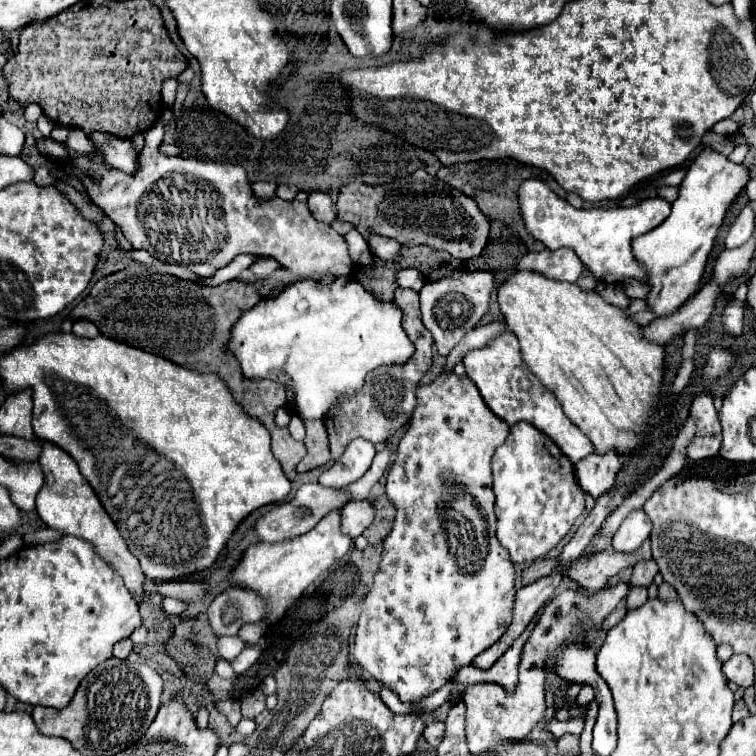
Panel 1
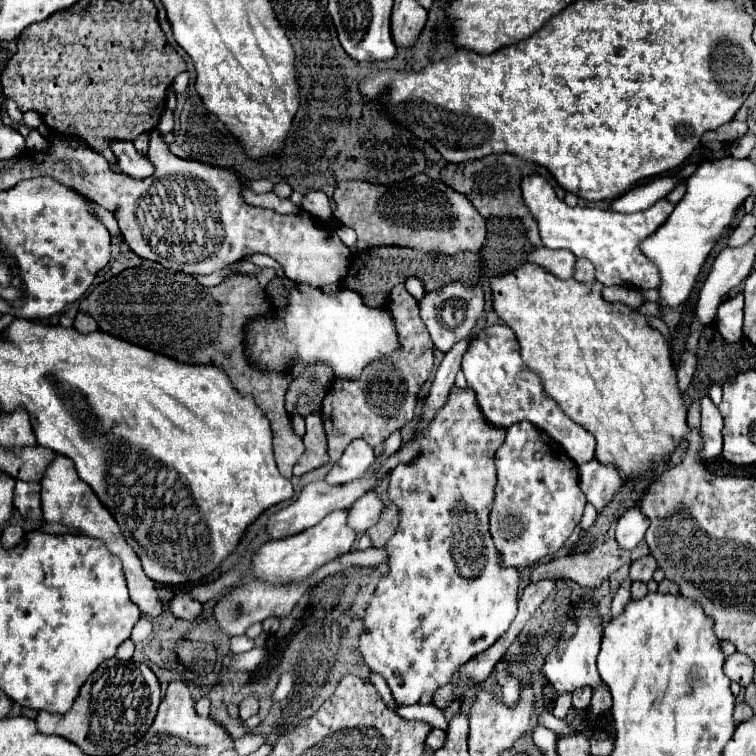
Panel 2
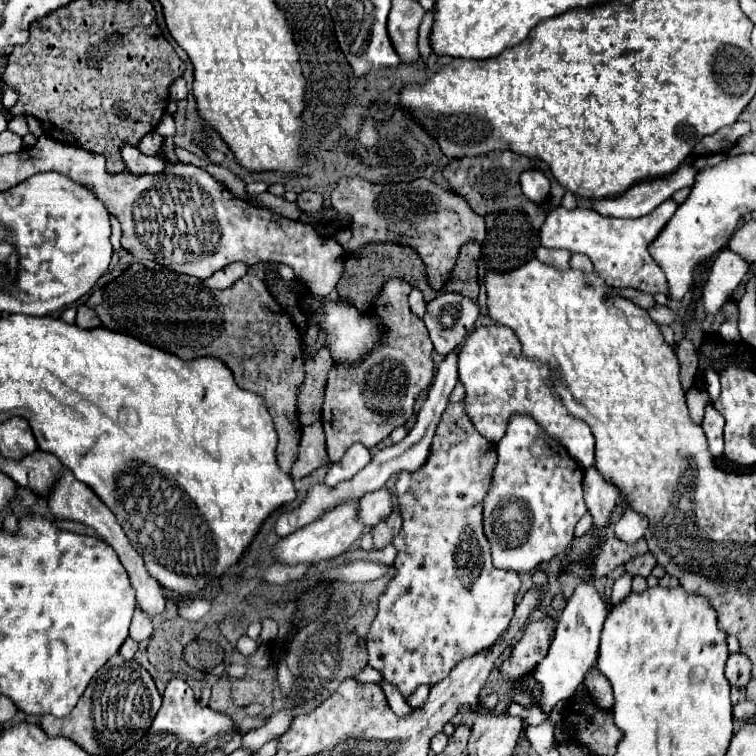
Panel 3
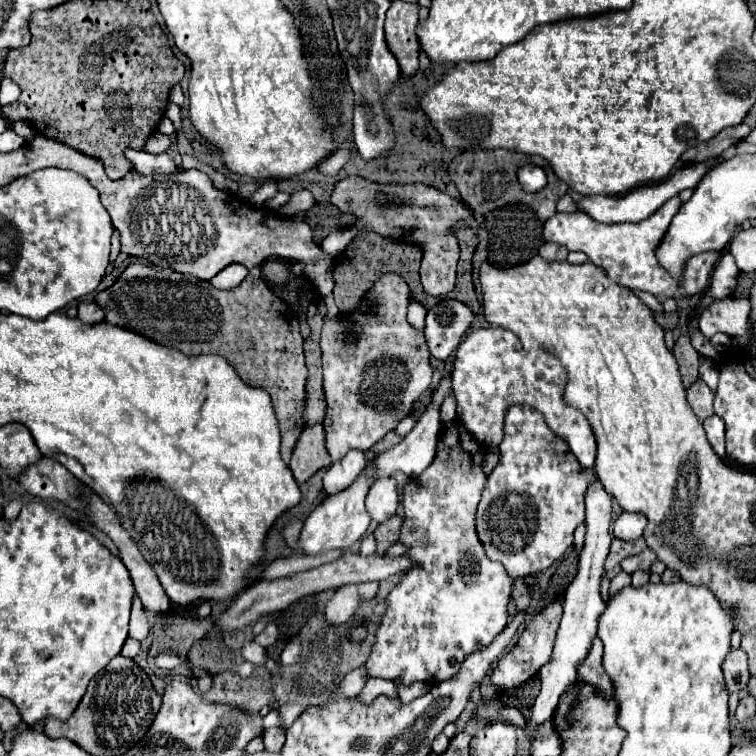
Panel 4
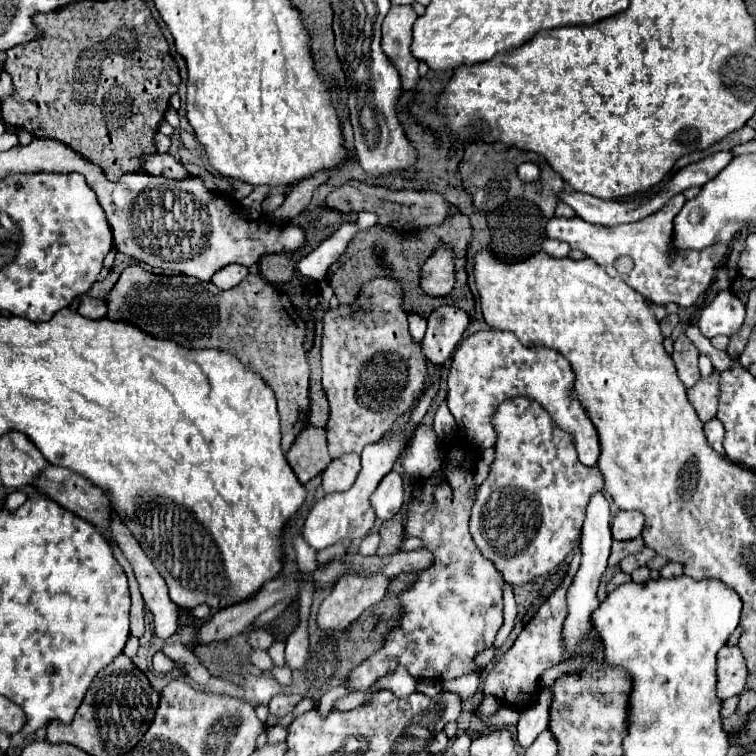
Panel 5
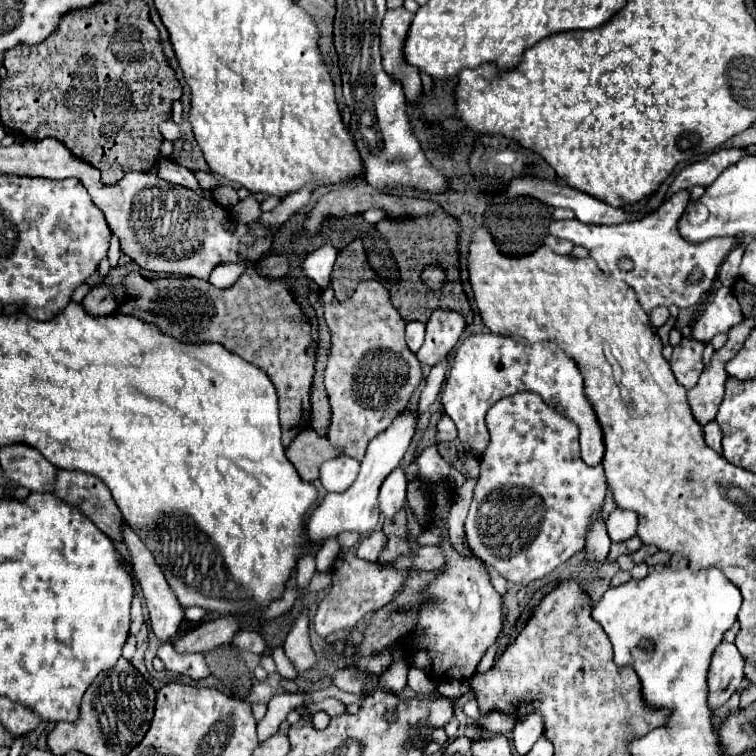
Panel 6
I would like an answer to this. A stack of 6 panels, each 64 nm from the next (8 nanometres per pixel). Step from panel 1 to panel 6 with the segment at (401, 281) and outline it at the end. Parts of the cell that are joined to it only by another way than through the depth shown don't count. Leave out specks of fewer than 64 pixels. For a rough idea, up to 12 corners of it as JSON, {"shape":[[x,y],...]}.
{"shape":[[416,320],[406,326],[406,342],[412,352],[422,346],[426,326]]}

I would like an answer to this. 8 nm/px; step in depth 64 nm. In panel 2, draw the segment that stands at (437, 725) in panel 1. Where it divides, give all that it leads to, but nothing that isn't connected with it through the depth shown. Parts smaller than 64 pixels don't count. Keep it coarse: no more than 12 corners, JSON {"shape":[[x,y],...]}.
{"shape":[[432,728],[426,744],[432,750],[444,744],[446,732],[440,728]]}

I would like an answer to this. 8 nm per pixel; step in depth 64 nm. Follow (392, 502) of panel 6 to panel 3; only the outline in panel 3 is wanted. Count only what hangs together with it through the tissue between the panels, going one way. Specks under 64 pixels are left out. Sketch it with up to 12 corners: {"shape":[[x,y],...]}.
{"shape":[[386,486],[364,494],[358,520],[364,528],[376,526],[392,512]]}

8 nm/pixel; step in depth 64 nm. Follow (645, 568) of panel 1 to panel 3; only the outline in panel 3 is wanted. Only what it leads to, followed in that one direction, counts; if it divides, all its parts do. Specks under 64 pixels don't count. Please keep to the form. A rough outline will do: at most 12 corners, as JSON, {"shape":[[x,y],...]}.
{"shape":[[646,552],[626,564],[630,576],[650,576],[656,558]]}

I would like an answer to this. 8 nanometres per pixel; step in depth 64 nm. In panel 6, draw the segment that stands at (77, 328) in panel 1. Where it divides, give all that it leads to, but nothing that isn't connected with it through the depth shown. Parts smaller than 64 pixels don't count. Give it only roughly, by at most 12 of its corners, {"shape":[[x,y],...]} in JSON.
{"shape":[[90,290],[82,306],[90,316],[108,316],[118,302],[110,290]]}

